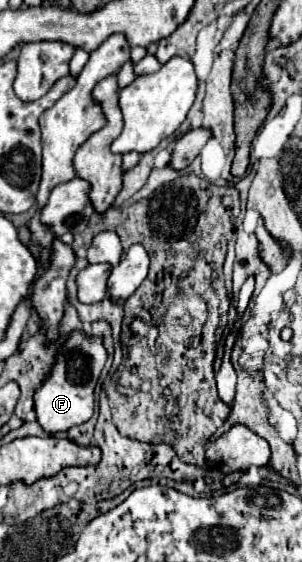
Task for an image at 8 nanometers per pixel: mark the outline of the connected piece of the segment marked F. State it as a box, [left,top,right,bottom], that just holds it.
[34,331,106,435]

